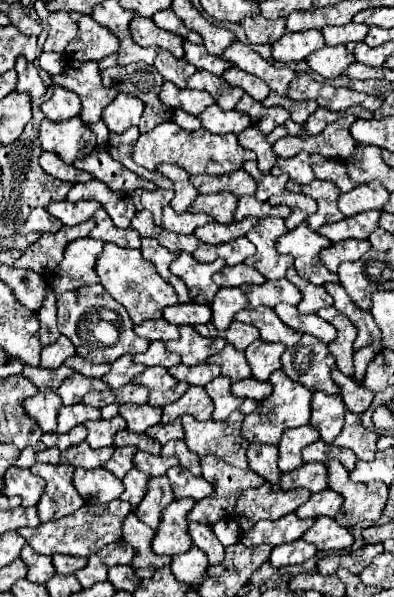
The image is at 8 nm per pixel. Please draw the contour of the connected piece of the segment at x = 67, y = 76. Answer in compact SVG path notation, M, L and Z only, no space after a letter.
M68 61L64 71L52 79L56 85L74 91L82 99L80 119L86 125L100 121L104 107L118 95L116 89L102 85L96 61Z

